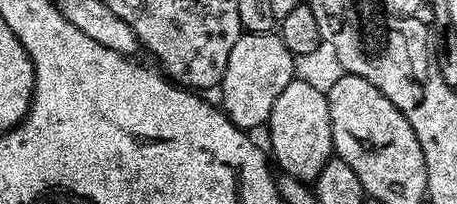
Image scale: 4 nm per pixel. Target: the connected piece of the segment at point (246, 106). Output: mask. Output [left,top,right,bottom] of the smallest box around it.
[219,34,295,129]

